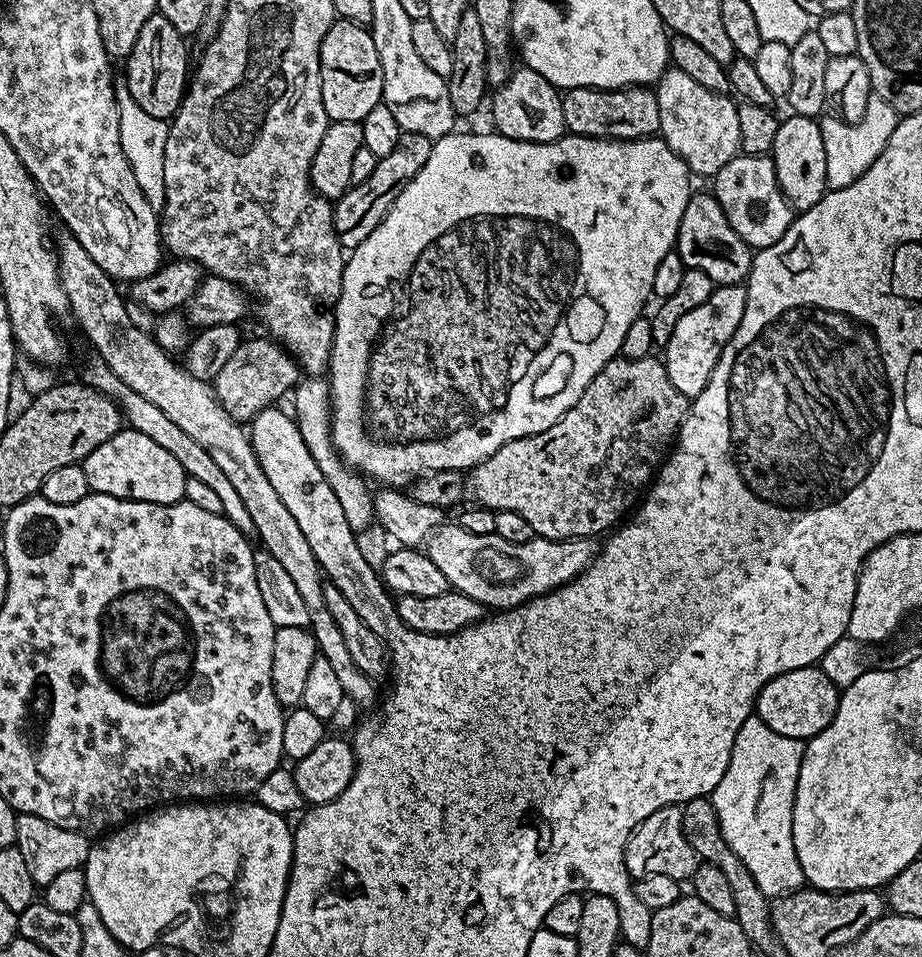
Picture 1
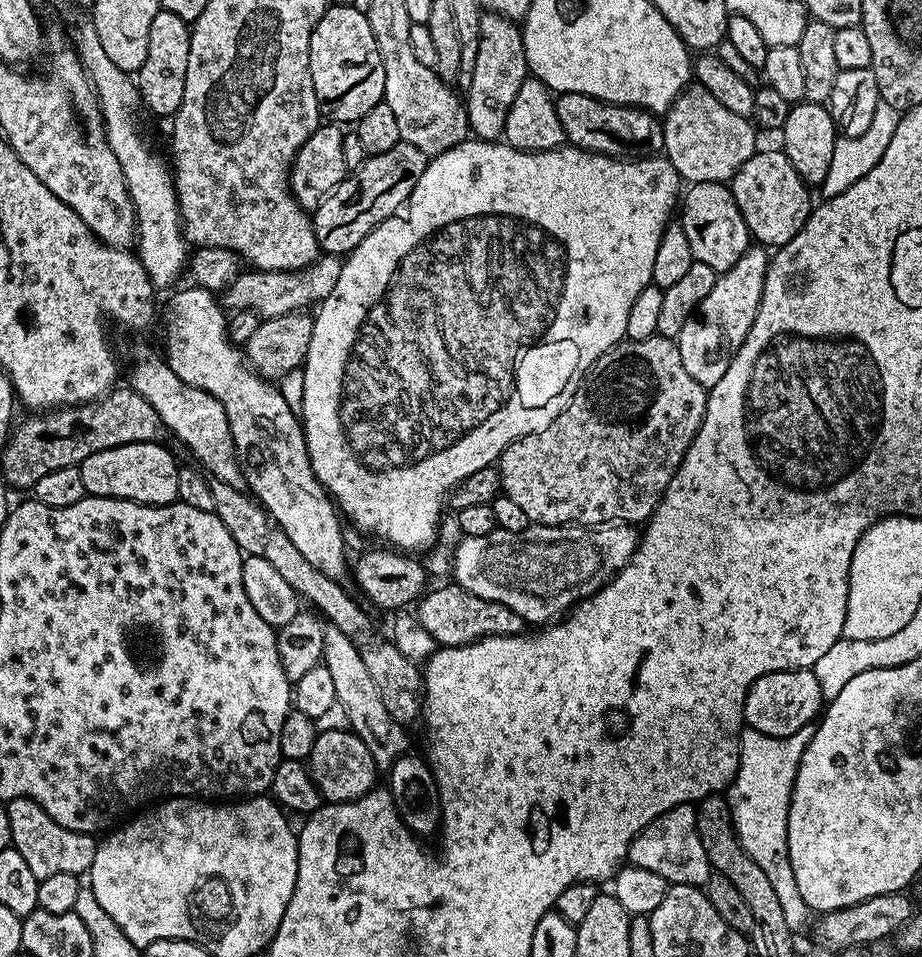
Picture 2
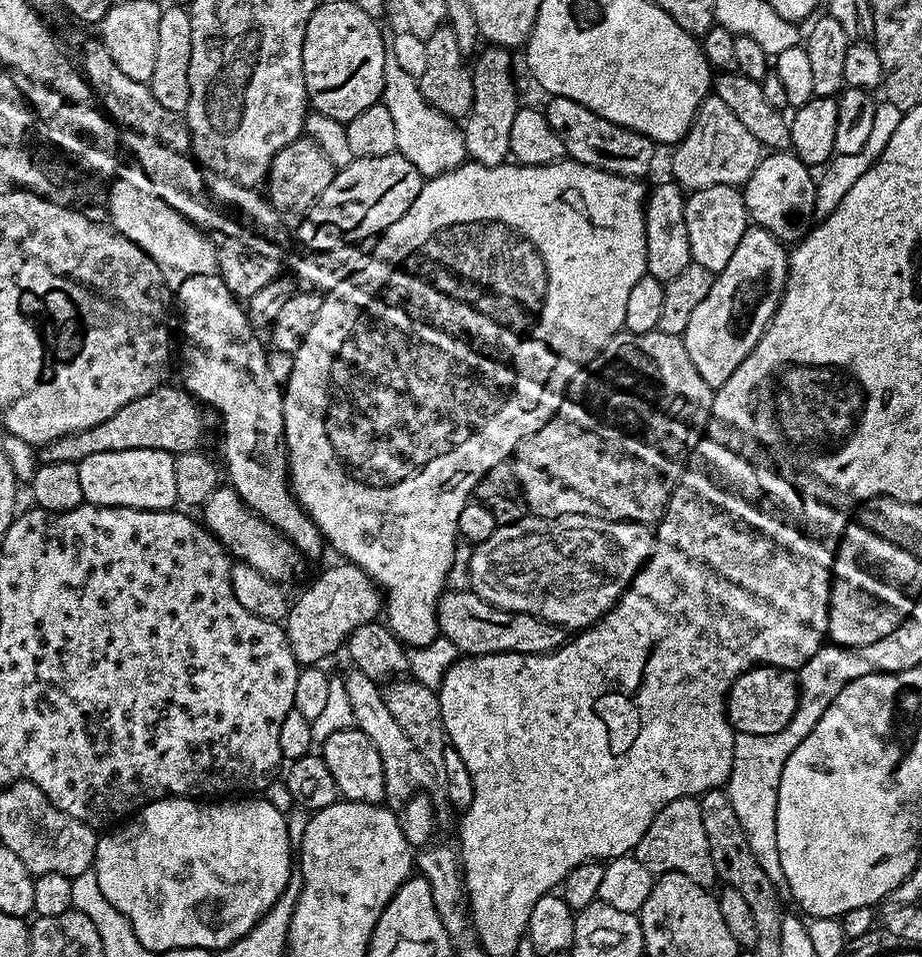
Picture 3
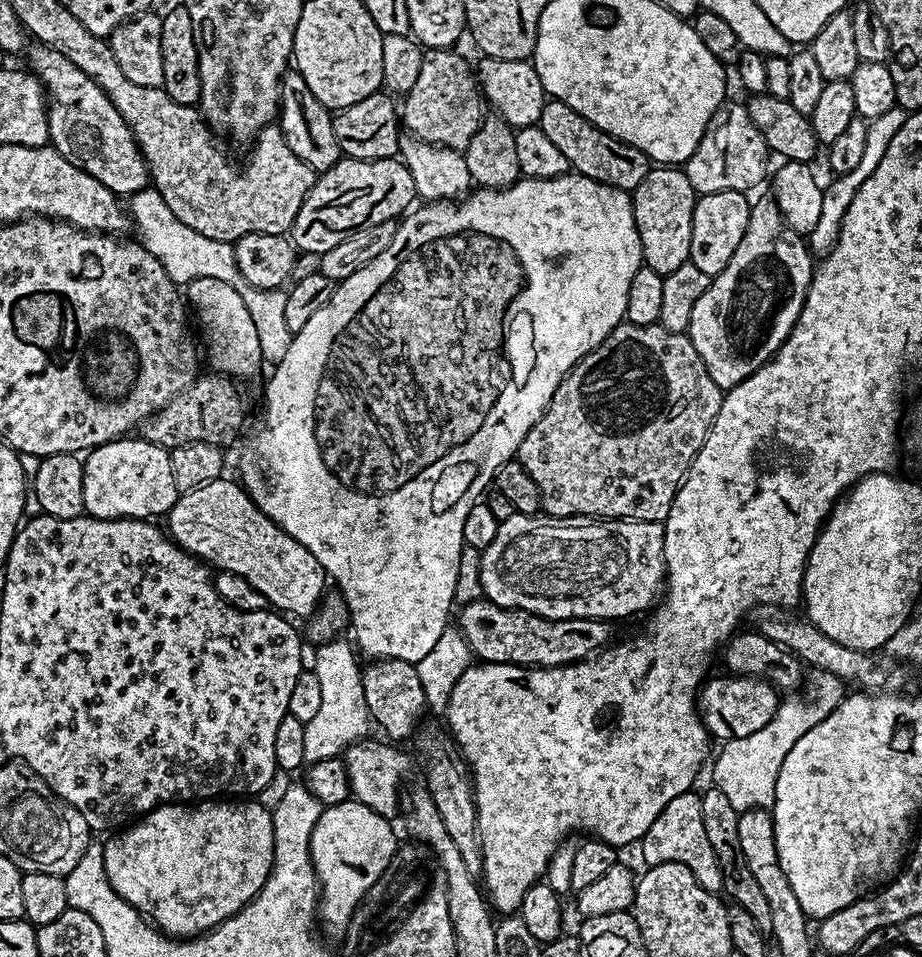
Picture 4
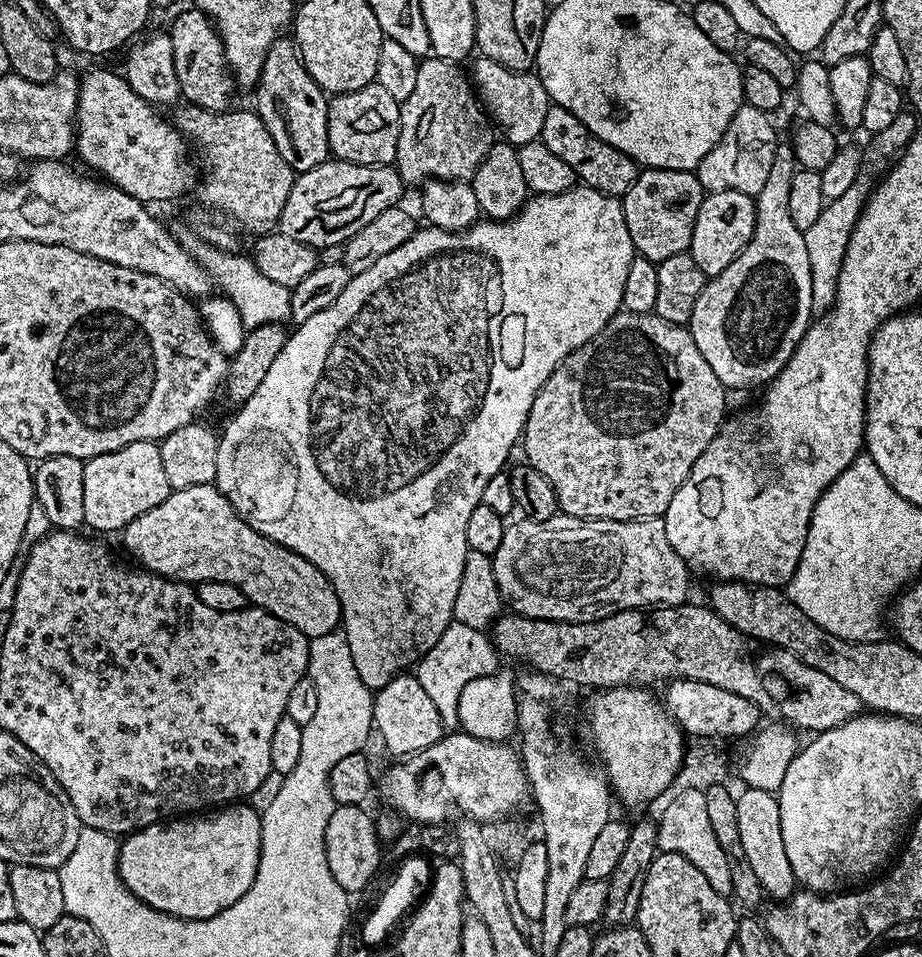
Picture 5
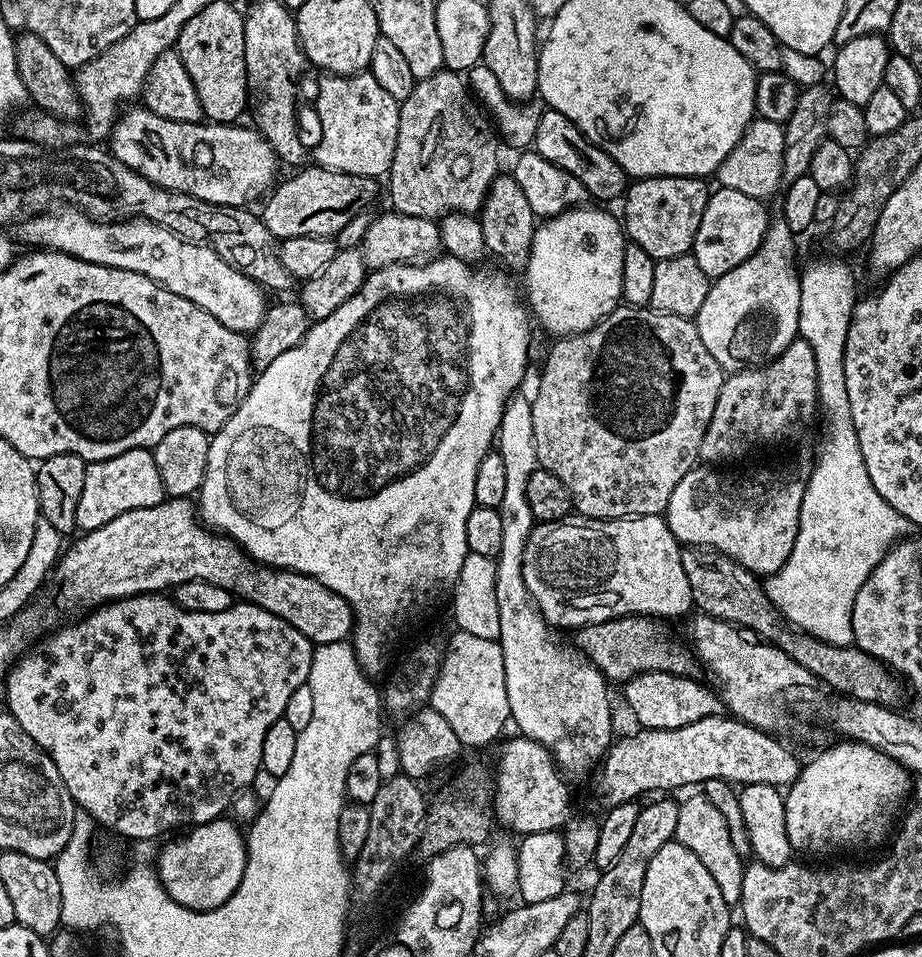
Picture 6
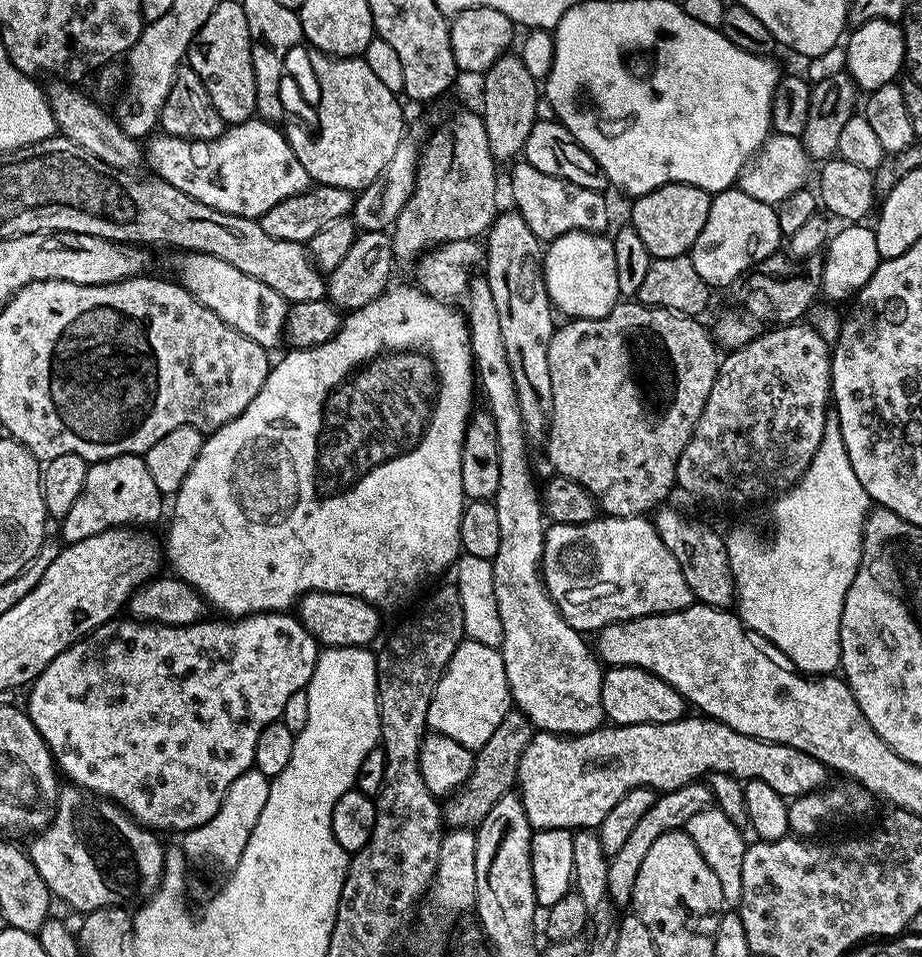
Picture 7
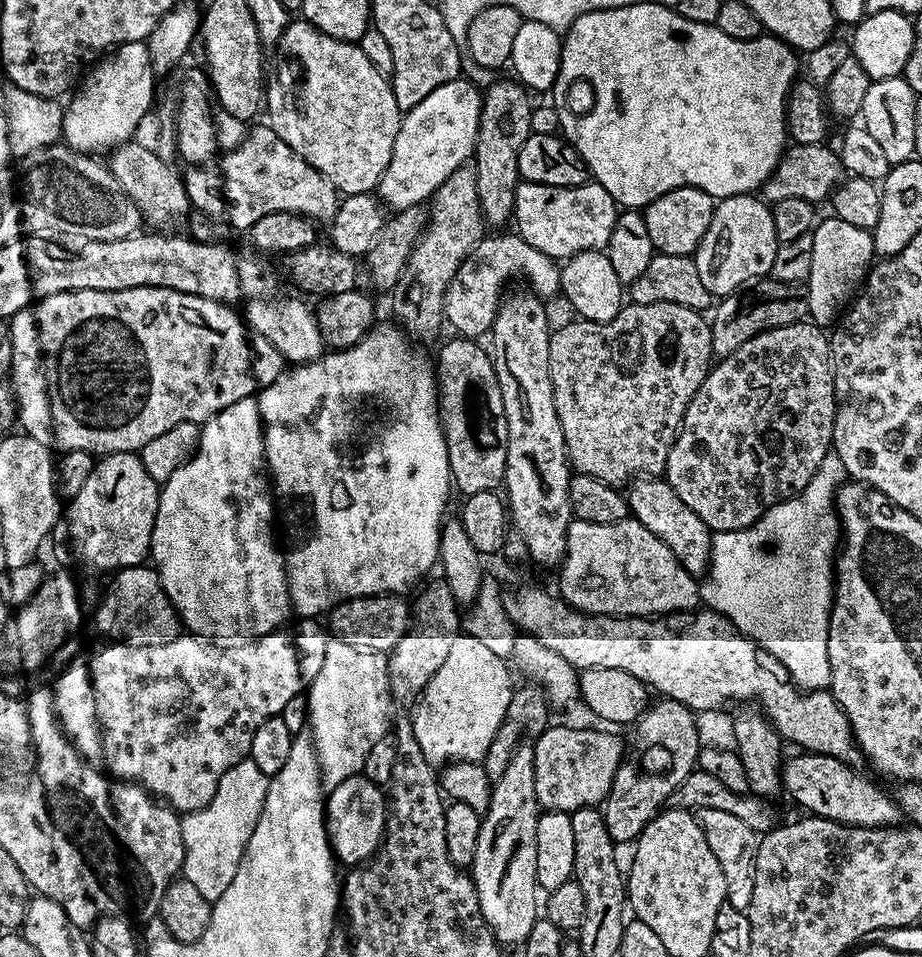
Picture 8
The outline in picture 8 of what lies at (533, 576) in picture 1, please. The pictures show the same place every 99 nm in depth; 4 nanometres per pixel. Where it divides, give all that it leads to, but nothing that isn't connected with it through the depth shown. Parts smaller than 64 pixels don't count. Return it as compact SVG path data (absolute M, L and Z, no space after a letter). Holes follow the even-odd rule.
M634 518L619 520L613 524L599 524L598 522L582 522L573 519L572 524L568 527L566 534L566 550L564 558L559 565L560 571L560 589L559 595L570 605L571 608L578 612L586 612L590 616L647 616L649 618L660 618L665 614L663 612L680 612L683 608L695 609L698 604L698 580L697 577L690 575L685 568L678 562L678 558L674 558L674 554L670 554L670 550L658 538L654 538L654 534L650 534L650 530L646 530L646 526L639 524Z

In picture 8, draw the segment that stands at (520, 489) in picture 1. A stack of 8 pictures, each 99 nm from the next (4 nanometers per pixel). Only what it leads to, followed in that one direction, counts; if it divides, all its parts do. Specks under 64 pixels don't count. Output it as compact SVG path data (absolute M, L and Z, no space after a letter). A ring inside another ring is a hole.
M628 302L621 307L620 313L613 320L605 324L583 318L576 318L573 321L573 324L564 324L560 329L555 329L550 338L550 378L554 390L554 406L558 410L558 422L562 422L562 434L566 442L569 465L576 472L593 476L613 486L624 486L637 478L663 477L664 463L670 454L670 446L676 440L680 424L684 421L686 406L690 406L698 386L702 386L702 382L708 377L714 364L712 330L709 321L692 308L678 306L674 302L658 302L657 304Z

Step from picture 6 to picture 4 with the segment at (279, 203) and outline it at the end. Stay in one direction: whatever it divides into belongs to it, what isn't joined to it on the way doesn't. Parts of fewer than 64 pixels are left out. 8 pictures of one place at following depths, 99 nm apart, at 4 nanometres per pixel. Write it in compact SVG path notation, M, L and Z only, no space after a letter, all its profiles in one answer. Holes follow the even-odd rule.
M341 158L336 165L330 166L329 169L317 175L310 194L306 194L302 208L298 210L298 216L294 218L290 239L300 252L322 253L326 250L334 250L338 242L346 242L350 234L358 234L358 230L366 226L378 226L378 222L403 217L413 207L412 200L416 199L414 178L410 178L410 170L403 160L399 158L391 160Z

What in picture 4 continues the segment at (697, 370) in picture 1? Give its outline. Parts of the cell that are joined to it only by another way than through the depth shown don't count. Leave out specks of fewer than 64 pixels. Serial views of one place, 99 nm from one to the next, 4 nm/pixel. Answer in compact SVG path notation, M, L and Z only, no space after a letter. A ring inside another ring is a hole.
M768 194L753 199L746 234L726 270L711 277L706 294L698 298L686 333L722 390L750 378L784 345L800 320L813 271L814 256L805 237L784 221L775 199Z

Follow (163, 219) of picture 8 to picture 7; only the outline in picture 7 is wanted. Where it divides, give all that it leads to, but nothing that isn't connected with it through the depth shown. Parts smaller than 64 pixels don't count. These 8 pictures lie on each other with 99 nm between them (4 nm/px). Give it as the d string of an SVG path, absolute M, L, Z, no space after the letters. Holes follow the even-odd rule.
M53 79L49 84L52 85L47 85L46 88L48 105L54 114L59 135L74 142L74 146L82 146L82 150L94 154L94 158L102 158L102 162L115 168L136 170L139 164L145 163L146 152L141 141L126 134L111 111L103 112L86 93L76 89L79 87L75 83Z

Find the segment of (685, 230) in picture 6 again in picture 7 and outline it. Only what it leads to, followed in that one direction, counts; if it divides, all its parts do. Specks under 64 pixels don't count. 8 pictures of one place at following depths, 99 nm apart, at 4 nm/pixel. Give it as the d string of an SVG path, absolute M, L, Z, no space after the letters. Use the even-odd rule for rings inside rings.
M667 184L650 194L642 194L631 201L630 226L642 238L646 250L654 258L678 258L691 253L702 226L706 226L706 214L710 214L712 196L693 184Z

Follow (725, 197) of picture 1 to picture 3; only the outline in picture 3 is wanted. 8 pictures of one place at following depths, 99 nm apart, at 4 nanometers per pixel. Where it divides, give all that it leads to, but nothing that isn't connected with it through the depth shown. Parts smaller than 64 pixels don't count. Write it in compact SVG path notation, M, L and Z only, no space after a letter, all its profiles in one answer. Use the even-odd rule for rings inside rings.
M772 150L761 155L754 174L742 185L748 219L755 227L765 228L785 242L799 242L813 227L816 216L817 177L791 151Z

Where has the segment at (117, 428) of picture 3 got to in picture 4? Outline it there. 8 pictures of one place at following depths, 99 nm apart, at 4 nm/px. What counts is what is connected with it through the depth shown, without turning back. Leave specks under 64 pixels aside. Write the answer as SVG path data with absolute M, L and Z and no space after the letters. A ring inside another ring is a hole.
M197 375L194 383L170 398L166 406L159 408L140 425L139 435L169 450L190 442L210 442L210 446L218 446L222 450L228 450L232 443L235 445L241 439L240 431L244 428L244 396L233 377L211 375Z

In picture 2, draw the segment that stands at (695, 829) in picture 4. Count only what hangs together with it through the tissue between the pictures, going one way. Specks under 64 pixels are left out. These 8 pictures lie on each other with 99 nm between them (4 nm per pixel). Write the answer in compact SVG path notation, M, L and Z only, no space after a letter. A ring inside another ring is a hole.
M692 804L674 806L646 825L633 838L626 860L628 864L642 866L642 870L654 870L654 874L662 874L669 885L703 886L714 871L711 862L706 858L706 850L702 850L702 838L698 838L696 809Z

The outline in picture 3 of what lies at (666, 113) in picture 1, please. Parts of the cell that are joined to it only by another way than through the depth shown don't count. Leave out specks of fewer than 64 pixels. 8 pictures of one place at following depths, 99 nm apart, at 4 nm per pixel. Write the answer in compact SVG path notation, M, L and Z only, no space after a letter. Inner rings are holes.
M709 94L692 119L690 130L675 145L671 179L681 189L695 190L706 186L742 186L754 174L762 155L762 145L738 117L715 94Z

